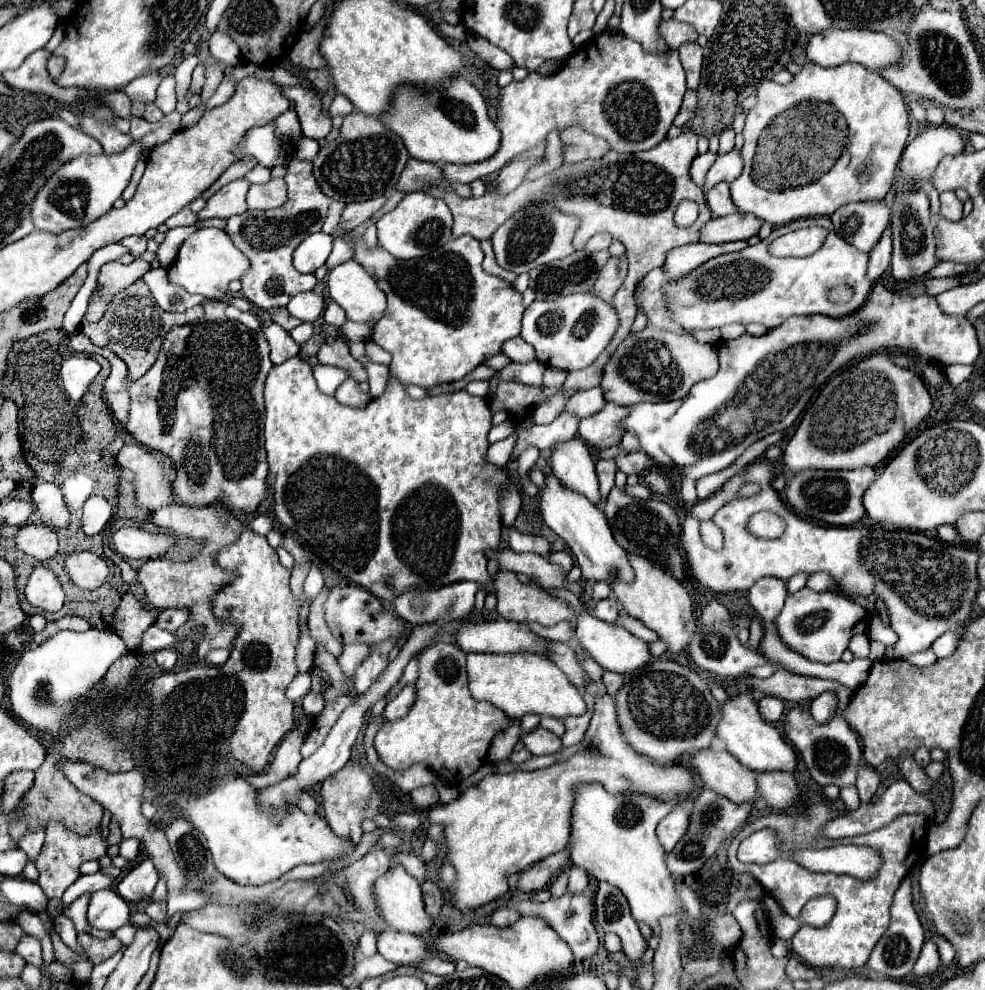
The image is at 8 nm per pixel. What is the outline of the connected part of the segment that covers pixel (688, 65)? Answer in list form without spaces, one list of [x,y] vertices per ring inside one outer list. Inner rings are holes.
[[[682,43],[680,45],[680,61],[686,71],[688,89],[696,89],[700,83],[700,69],[702,69],[702,47],[694,43]]]

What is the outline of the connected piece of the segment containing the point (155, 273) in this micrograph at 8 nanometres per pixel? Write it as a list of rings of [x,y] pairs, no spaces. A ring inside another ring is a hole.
[[[162,267],[158,269],[150,269],[142,275],[142,279],[146,281],[146,285],[150,287],[156,303],[164,309],[164,311],[186,311],[194,305],[200,305],[202,301],[206,301],[204,295],[192,295],[182,287],[176,287],[168,281],[168,275]]]

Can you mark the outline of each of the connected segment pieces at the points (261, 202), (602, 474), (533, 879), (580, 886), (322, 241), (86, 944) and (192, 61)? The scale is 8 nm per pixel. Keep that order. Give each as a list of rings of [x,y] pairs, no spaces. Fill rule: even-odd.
[[[270,179],[262,185],[250,185],[246,195],[248,209],[274,209],[286,201],[286,183],[284,179]]]
[[[600,459],[596,463],[596,471],[598,471],[598,479],[600,479],[600,491],[602,491],[602,495],[608,497],[610,489],[614,487],[614,475],[618,471],[616,461],[614,459]]]
[[[562,851],[562,853],[554,853],[550,857],[546,857],[544,861],[538,861],[534,867],[526,869],[520,873],[520,883],[518,889],[520,891],[538,891],[542,889],[550,879],[554,879],[560,871],[568,869],[570,863],[570,851]]]
[[[570,867],[570,869],[568,869],[568,875],[570,875],[568,893],[570,893],[570,895],[580,895],[580,893],[584,893],[586,887],[588,887],[588,875],[586,875],[586,871],[582,871],[580,867]]]
[[[312,233],[308,235],[294,251],[294,267],[300,273],[314,273],[322,267],[332,251],[332,235],[326,233]]]
[[[80,933],[78,935],[78,945],[84,949],[84,953],[88,955],[88,959],[94,965],[110,959],[122,947],[116,937],[108,937],[108,939],[102,941],[102,939],[96,939],[96,937],[88,935],[88,933]]]
[[[209,40],[202,43],[199,53],[187,56],[176,68],[174,77],[176,79],[176,95],[178,101],[187,96],[191,84],[192,72],[197,65],[203,62],[209,52],[208,42]]]

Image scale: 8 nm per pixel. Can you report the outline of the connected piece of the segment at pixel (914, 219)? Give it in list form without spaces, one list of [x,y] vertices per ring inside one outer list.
[[[914,191],[914,195],[902,195],[896,199],[896,207],[892,213],[894,223],[894,251],[892,251],[892,277],[896,281],[920,279],[930,273],[932,267],[938,265],[936,257],[936,237],[932,233],[930,211],[928,211],[928,195],[924,191]]]

